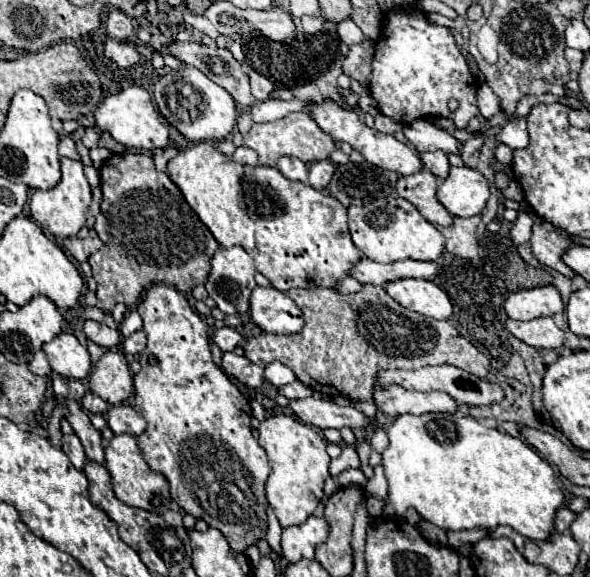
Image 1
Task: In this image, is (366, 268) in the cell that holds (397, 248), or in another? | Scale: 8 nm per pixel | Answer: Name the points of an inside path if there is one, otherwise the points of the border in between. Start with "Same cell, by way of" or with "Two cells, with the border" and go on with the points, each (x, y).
Two cells, with the border (363, 256), (378, 263), (393, 263), (394, 261), (406, 259), (436, 262)

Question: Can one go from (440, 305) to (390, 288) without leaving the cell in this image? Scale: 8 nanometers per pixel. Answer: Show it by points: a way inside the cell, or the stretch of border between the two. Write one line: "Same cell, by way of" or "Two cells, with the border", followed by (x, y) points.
Same cell, by way of (410, 296)

